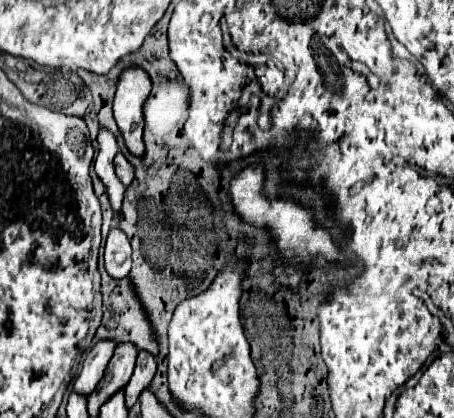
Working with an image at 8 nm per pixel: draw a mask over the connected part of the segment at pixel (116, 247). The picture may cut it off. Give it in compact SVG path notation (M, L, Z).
M111 228L107 236L105 268L113 278L125 278L131 270L131 246L121 228Z

